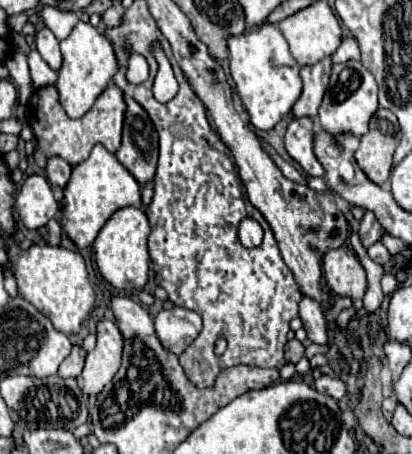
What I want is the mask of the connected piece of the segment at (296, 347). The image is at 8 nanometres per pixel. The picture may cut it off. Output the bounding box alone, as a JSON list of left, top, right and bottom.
[286,339,304,363]

